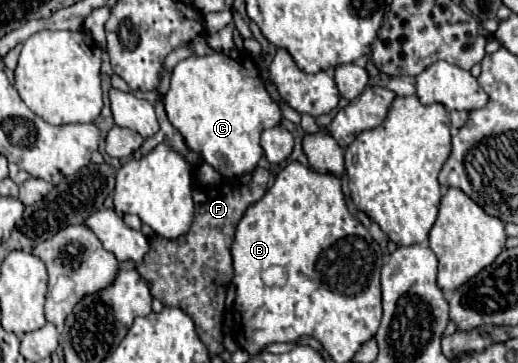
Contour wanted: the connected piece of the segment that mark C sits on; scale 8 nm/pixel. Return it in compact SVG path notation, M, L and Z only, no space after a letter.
M212 52L178 62L164 96L164 108L188 148L226 176L242 176L258 164L264 154L260 146L262 130L276 126L282 118L278 104L264 88L254 60L246 58L244 66L236 52Z

